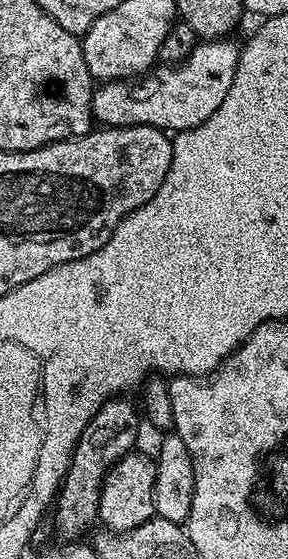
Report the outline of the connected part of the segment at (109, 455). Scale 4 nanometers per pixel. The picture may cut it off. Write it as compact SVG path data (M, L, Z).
M111 398L105 400L92 414L88 426L80 434L80 438L74 447L74 453L70 459L70 465L66 471L66 477L62 479L62 487L58 490L56 497L56 507L54 512L54 524L58 527L58 532L67 541L74 542L79 539L81 532L89 533L95 527L98 520L98 511L100 510L100 494L102 493L102 480L110 473L110 468L128 453L135 451L138 440L138 420L140 424L140 412L134 409L134 404L130 398Z

